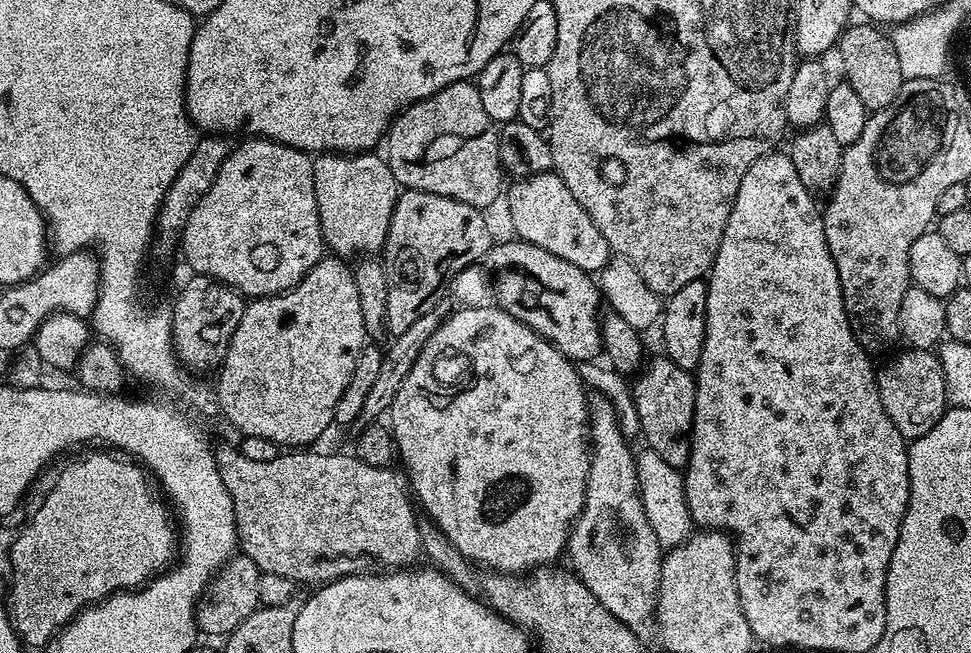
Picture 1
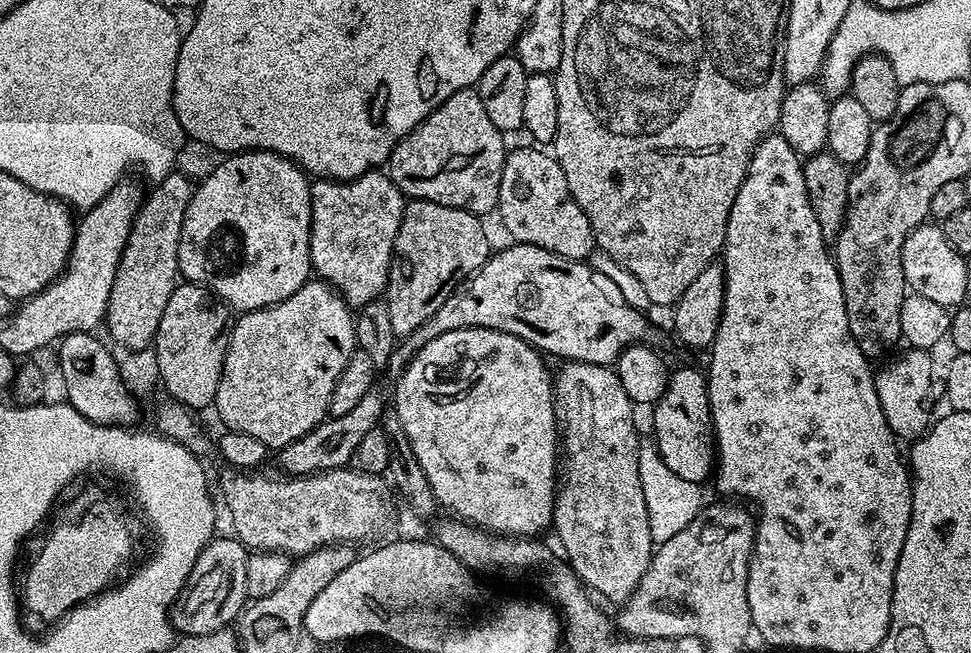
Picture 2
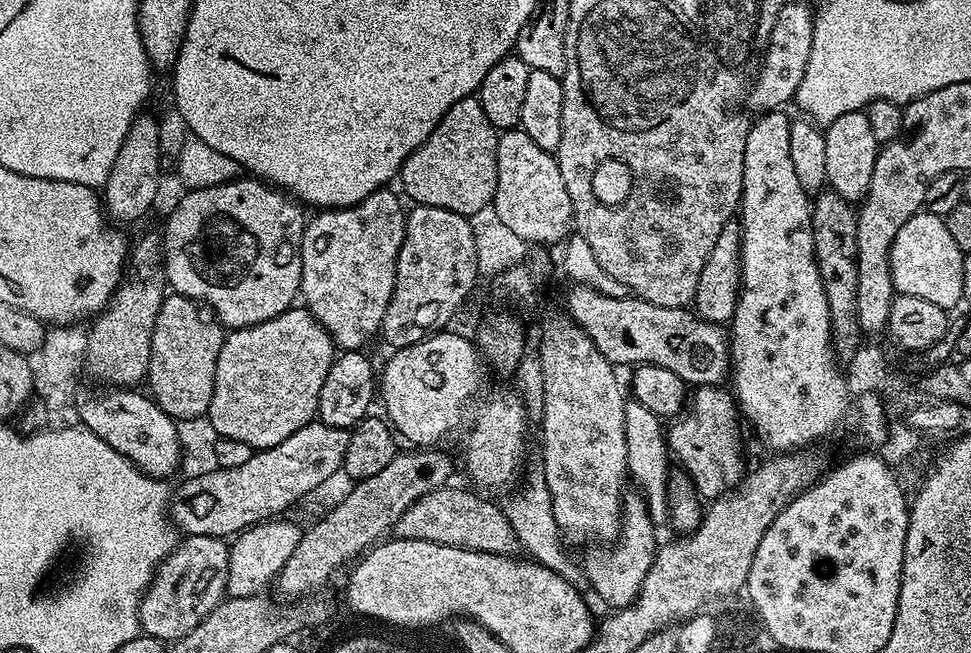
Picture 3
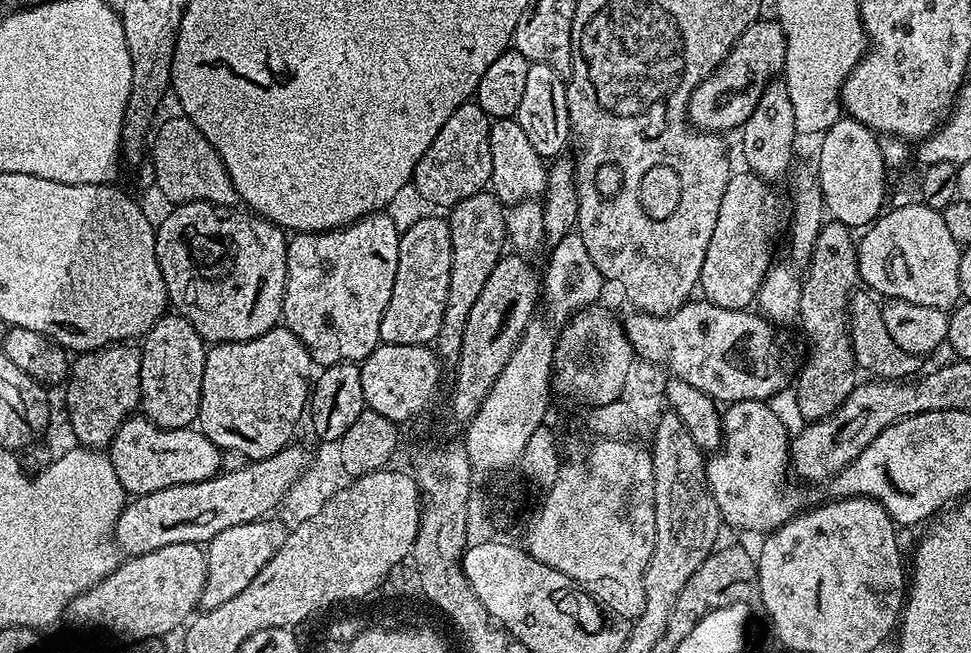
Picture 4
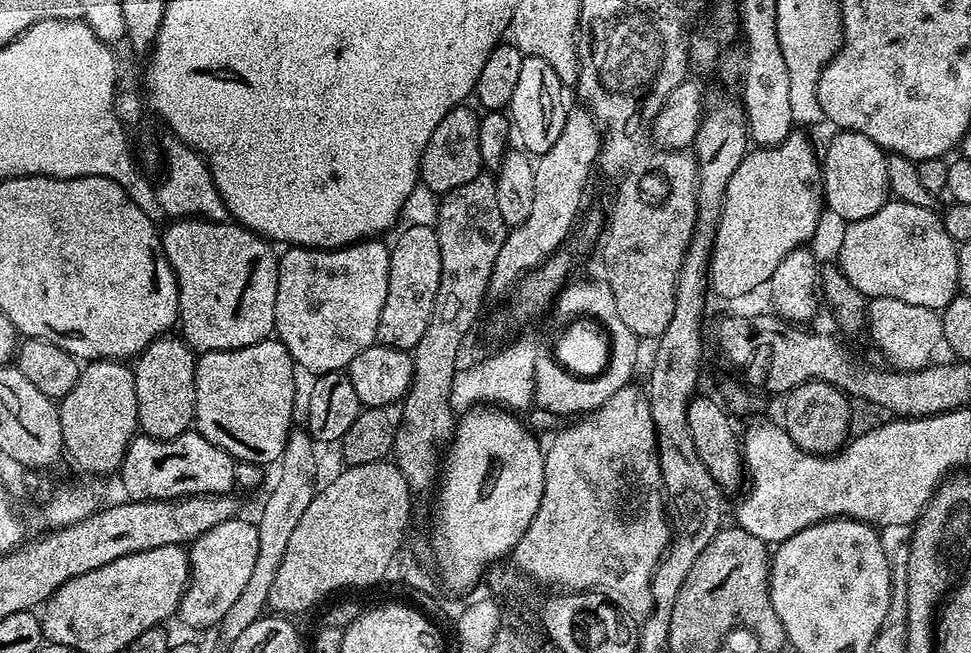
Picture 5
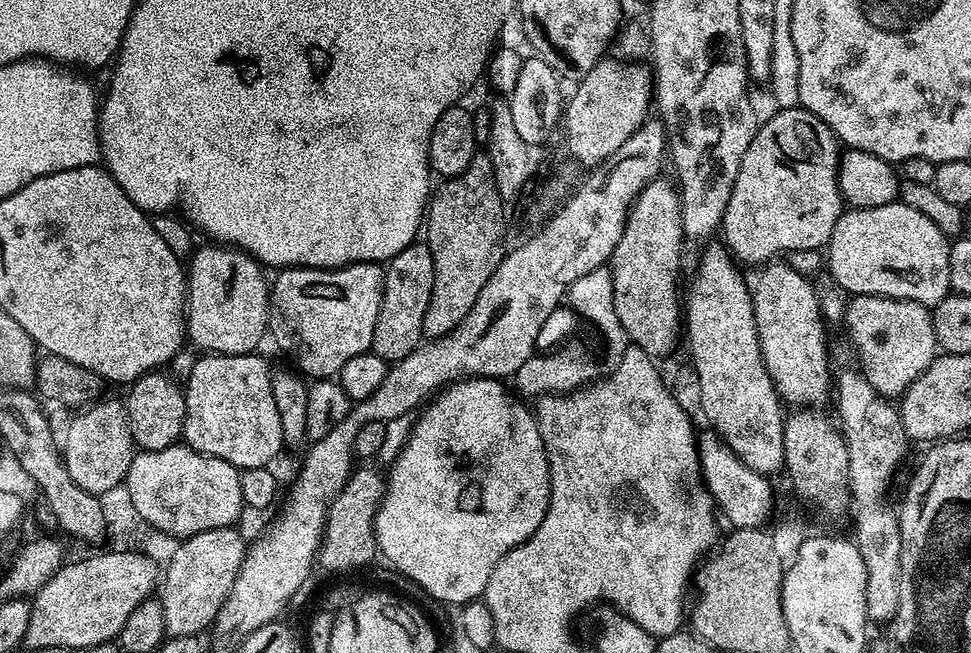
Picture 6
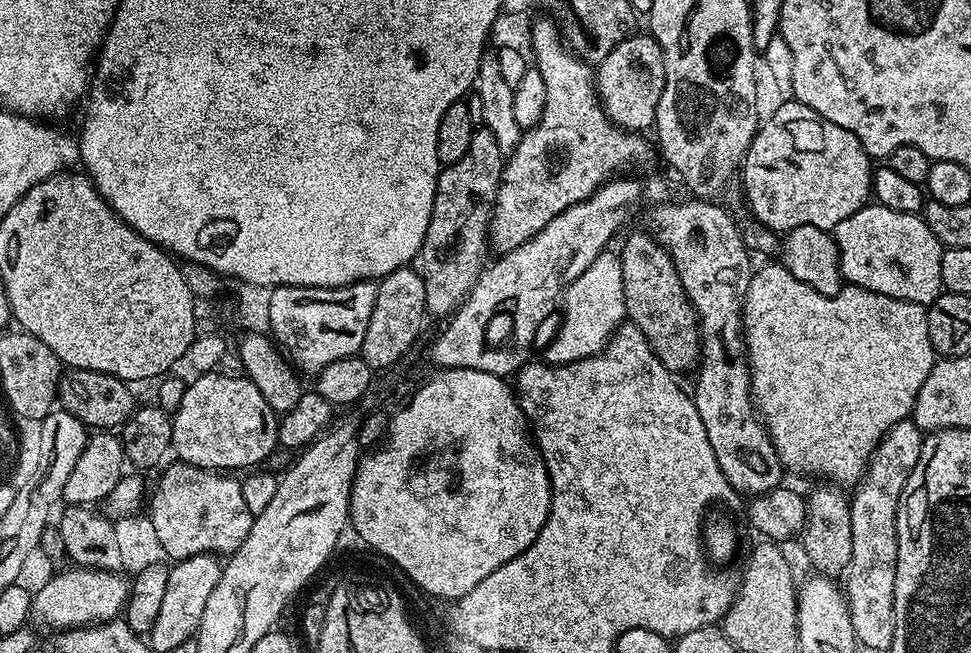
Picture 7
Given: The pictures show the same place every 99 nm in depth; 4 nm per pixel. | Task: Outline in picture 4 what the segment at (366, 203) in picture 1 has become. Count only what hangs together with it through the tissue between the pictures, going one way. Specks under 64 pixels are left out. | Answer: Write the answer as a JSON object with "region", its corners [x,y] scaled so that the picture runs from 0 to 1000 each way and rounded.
{"region":[[[384,328],[366,337],[357,349],[348,349],[340,355],[306,355],[298,366],[295,383],[295,444],[292,446],[291,501],[297,502],[315,530],[321,545],[322,559],[337,560],[339,557],[360,557],[376,551],[391,525],[391,501],[393,481],[398,481],[398,467],[402,464],[402,449],[406,444],[406,420],[410,420],[410,377],[412,375],[413,351],[400,328]]]}

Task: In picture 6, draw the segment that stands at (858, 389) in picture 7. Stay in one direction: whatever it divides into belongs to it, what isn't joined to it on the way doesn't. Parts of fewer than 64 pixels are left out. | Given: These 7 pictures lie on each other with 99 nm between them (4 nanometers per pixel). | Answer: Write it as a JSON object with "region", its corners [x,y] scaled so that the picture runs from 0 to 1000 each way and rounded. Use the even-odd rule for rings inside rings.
{"region":[[[795,401],[777,429],[774,467],[779,482],[779,504],[783,519],[783,534],[789,567],[799,593],[804,614],[812,622],[840,622],[849,605],[855,600],[855,570],[853,576],[853,521],[849,516],[851,495],[844,481],[841,443],[835,441],[833,424],[815,410],[811,401]],[[877,453],[872,461],[868,495],[886,544],[884,553],[896,591],[911,609],[926,609],[959,560],[966,544],[966,528],[959,476],[940,459],[922,459],[916,453]]]}

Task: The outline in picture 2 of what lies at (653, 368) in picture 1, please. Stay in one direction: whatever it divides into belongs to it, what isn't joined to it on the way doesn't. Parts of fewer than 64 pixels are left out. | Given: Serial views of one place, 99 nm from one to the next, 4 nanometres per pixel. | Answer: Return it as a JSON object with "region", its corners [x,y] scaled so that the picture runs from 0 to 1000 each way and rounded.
{"region":[[[700,564],[697,570],[695,565],[688,577],[688,594],[670,631],[674,678],[682,695],[682,708],[698,732],[706,732],[715,744],[724,743],[724,735],[735,723],[735,663],[726,571],[717,564]]]}

